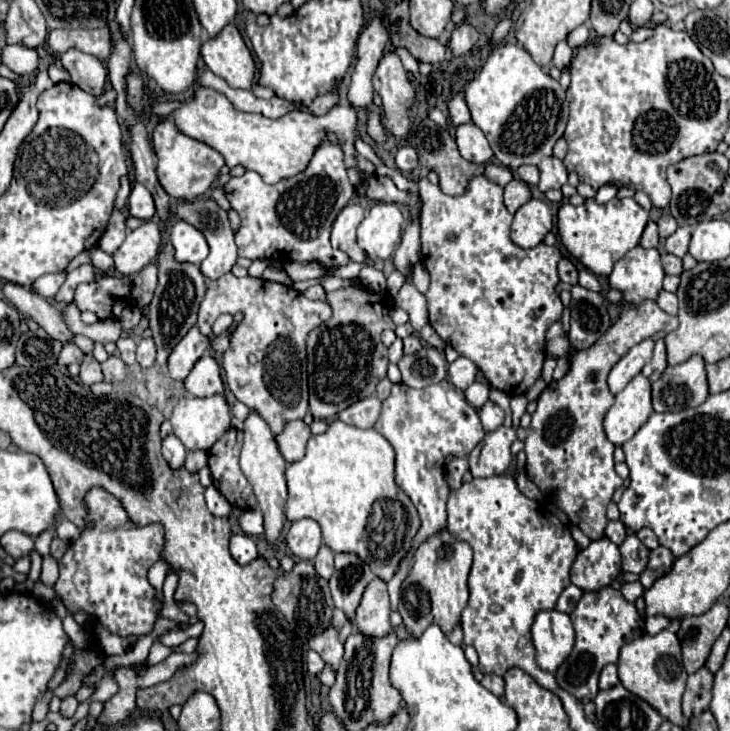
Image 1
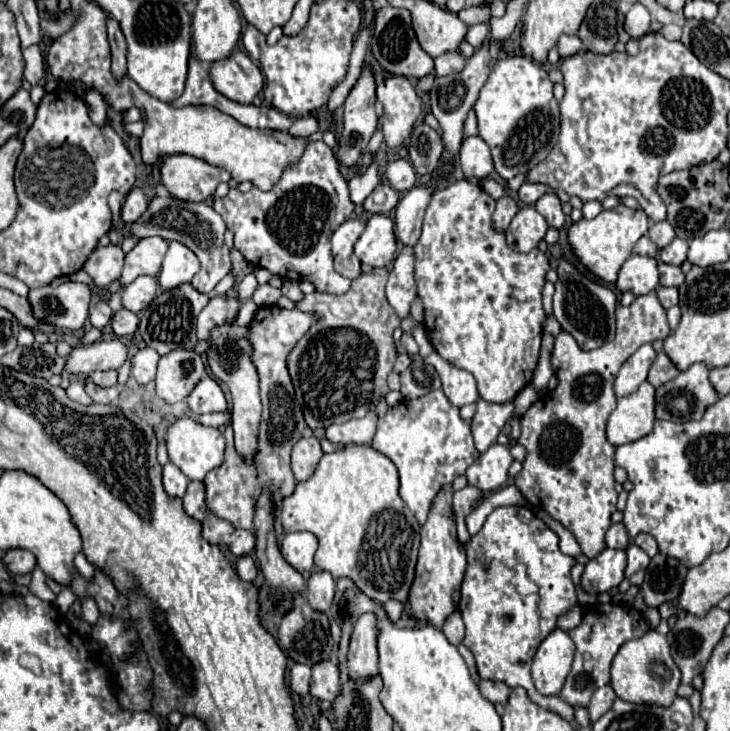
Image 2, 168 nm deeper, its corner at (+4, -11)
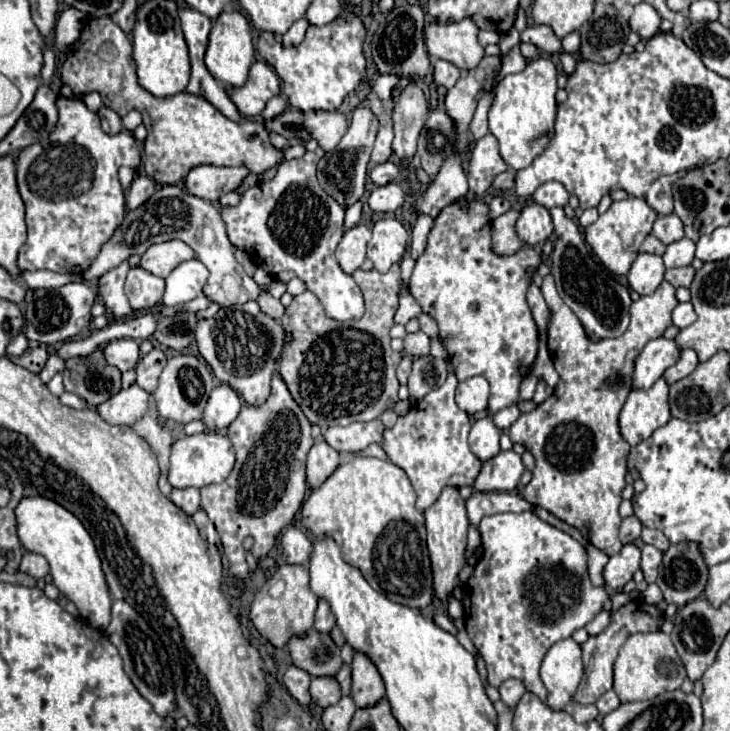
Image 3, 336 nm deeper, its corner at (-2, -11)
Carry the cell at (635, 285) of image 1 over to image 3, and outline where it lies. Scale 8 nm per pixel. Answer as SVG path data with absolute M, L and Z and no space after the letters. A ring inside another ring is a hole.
M639 253L627 273L627 279L631 289L635 289L639 295L651 295L663 281L663 275L665 265L659 255Z

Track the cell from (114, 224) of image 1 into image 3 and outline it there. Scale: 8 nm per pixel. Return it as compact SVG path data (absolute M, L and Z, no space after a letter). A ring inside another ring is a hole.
M125 261L119 267L101 275L101 279L99 279L99 295L103 297L105 307L115 317L131 317L133 315L133 309L123 293L123 283L125 283L127 271L129 271L129 263Z

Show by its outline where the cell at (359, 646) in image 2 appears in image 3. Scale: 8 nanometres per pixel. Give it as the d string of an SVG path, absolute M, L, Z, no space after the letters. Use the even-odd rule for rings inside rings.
M355 653L351 669L353 669L351 697L357 703L357 707L363 709L371 707L371 703L379 703L379 699L385 697L385 685L371 659L365 657L363 653Z

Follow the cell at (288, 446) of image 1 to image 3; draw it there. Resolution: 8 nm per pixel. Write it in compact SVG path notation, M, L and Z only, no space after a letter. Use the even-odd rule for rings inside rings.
M319 439L307 455L307 483L311 485L311 489L323 485L325 479L335 471L335 467L339 467L339 463L339 453Z

